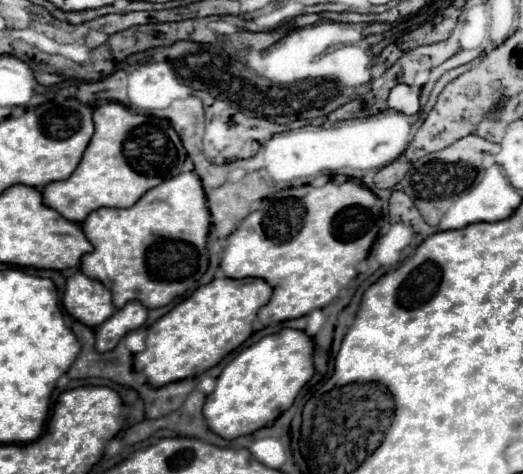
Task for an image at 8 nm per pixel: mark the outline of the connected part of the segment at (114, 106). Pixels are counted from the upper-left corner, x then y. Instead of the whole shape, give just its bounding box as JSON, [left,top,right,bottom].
[42,102,186,222]

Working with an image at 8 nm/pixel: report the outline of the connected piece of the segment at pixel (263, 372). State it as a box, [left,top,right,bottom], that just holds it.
[204,328,314,440]

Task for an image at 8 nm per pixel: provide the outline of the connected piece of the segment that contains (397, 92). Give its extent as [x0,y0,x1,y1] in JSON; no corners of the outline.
[388,84,420,116]

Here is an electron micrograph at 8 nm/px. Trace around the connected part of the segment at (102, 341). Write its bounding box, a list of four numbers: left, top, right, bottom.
[96,302,148,352]

